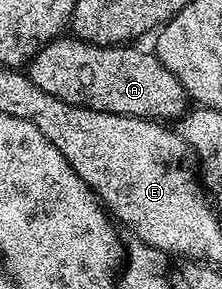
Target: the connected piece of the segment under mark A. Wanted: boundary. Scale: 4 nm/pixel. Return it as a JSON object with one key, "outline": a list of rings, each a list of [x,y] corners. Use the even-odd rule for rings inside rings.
{"outline":[[[78,38],[65,39],[50,40],[27,65],[30,82],[49,96],[81,108],[156,118],[161,122],[180,121],[190,111],[189,91],[152,51],[131,48],[135,46],[101,47]]]}

